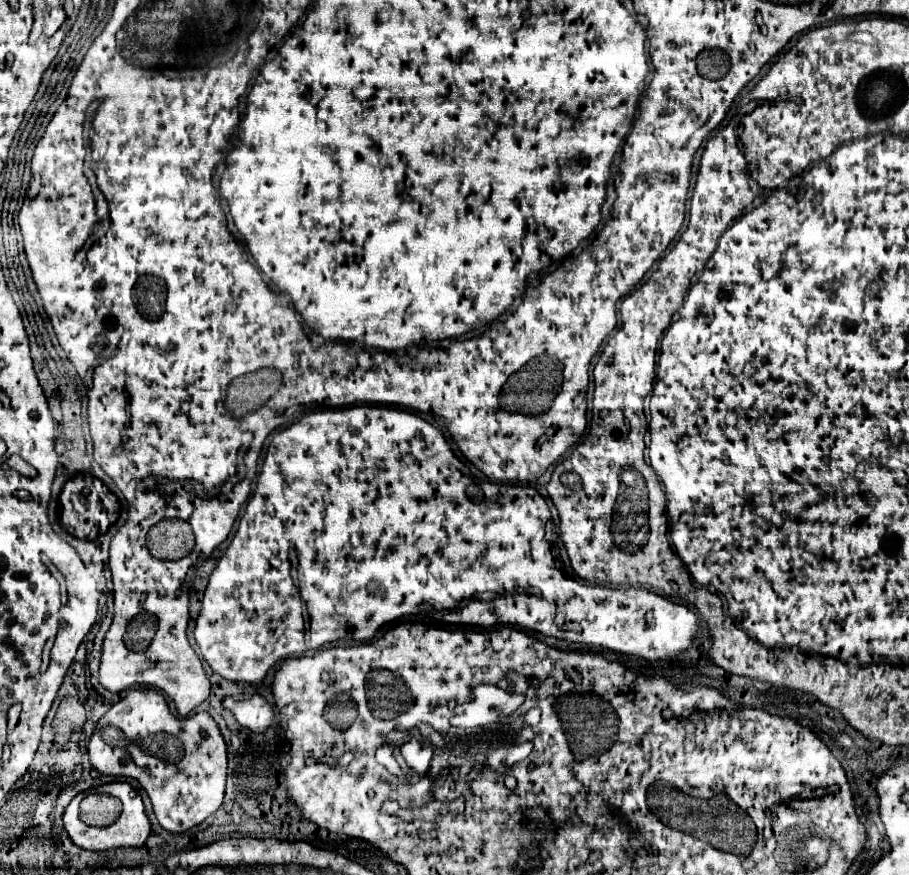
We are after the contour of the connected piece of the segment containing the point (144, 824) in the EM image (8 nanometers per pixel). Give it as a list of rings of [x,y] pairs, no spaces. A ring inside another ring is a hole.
[[[110,782],[110,784],[104,784],[104,786],[98,786],[98,788],[92,788],[92,792],[86,792],[86,794],[78,794],[64,810],[64,826],[66,826],[66,832],[68,836],[72,838],[72,842],[84,850],[108,850],[108,848],[120,848],[120,846],[144,846],[144,842],[148,840],[148,836],[152,834],[152,828],[150,828],[150,820],[144,812],[144,804],[142,804],[142,798],[140,794],[128,784],[128,782]],[[88,794],[112,794],[116,798],[122,800],[124,808],[122,808],[122,814],[120,818],[110,824],[110,826],[104,826],[104,828],[96,828],[96,826],[88,826],[86,822],[82,822],[80,818],[80,802],[88,796]]]

